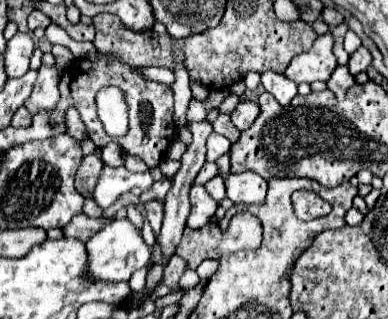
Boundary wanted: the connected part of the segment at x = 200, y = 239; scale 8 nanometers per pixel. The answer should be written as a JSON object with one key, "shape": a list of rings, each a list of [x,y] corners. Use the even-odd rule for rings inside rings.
{"shape":[[[241,212],[230,220],[228,229],[225,232],[220,232],[220,228],[216,224],[208,224],[200,230],[186,228],[184,234],[182,234],[182,240],[178,244],[176,254],[188,262],[188,268],[196,268],[206,258],[219,258],[224,254],[238,250],[256,250],[260,247],[261,242],[262,226],[259,220],[249,212]]]}

